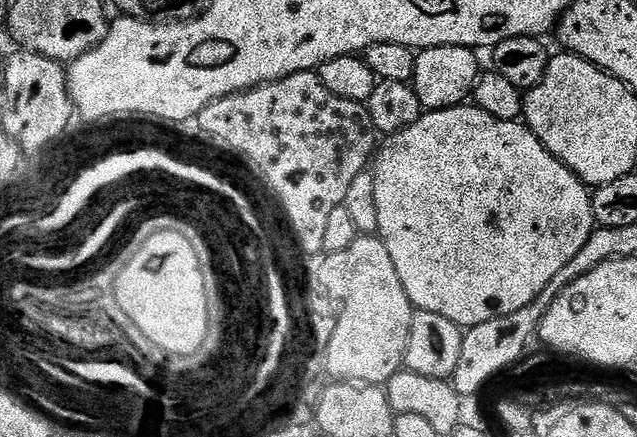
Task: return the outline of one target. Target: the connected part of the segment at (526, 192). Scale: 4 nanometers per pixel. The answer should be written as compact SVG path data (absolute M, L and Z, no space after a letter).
M477 106L436 108L423 111L422 117L420 117L416 123L412 126L408 126L404 130L400 130L396 135L389 137L385 143L386 145L384 145L383 148L381 145L380 151L377 153L376 159L372 164L374 181L376 182L376 214L378 215L378 230L376 235L379 240L384 242L388 254L392 254L392 266L396 266L396 274L400 274L400 282L404 286L410 303L414 305L415 309L423 312L431 312L432 314L440 314L440 318L448 318L448 322L452 322L457 328L465 330L472 326L480 326L480 322L492 322L492 318L504 318L504 314L516 314L516 310L524 310L524 306L528 306L533 302L533 300L542 293L544 286L548 286L548 282L552 282L553 276L559 272L570 259L576 258L576 254L584 247L584 242L588 242L588 238L594 233L596 225L594 223L594 215L592 214L592 202L590 201L592 195L591 189L582 183L582 179L580 179L573 170L559 162L558 159L535 138L533 132L526 127L525 123L517 120L492 118L492 114L488 114L484 109Z

